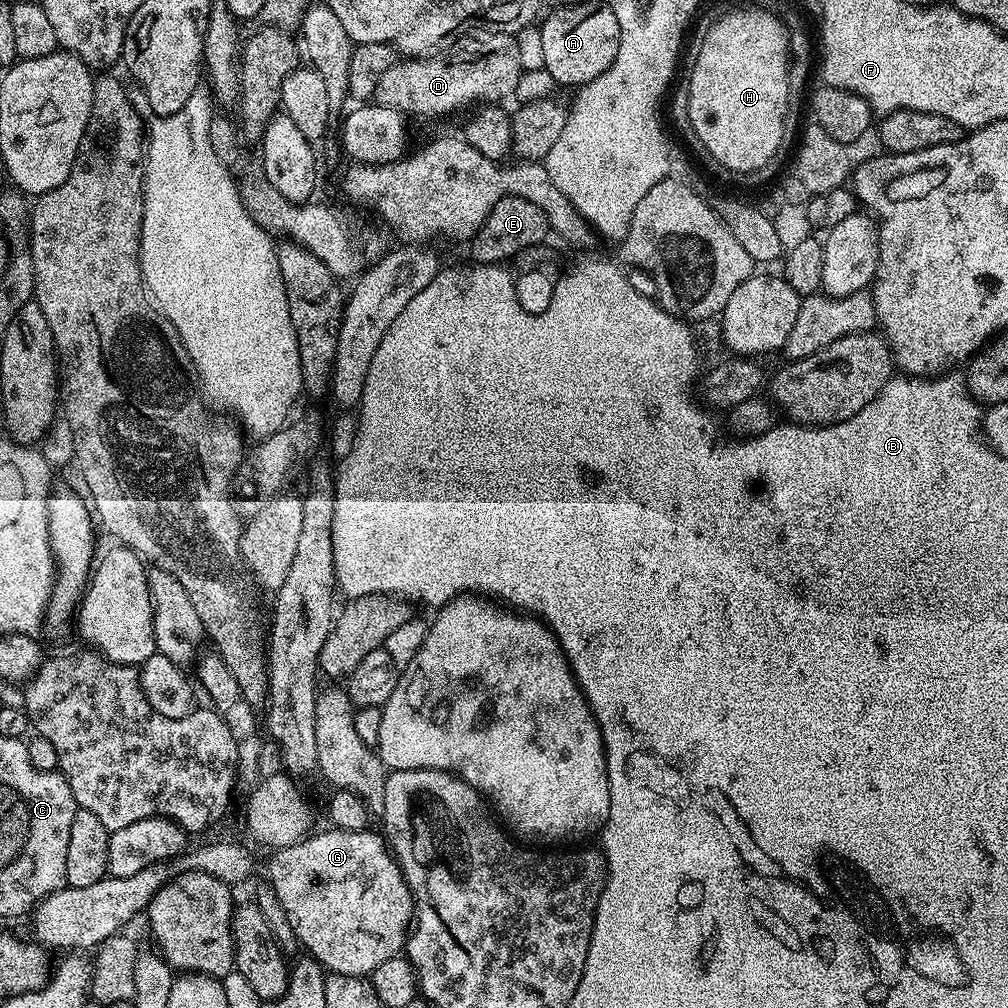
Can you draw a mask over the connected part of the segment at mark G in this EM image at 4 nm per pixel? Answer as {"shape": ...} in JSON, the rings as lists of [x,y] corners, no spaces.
{"shape":[[[332,828],[328,832],[309,834],[289,848],[278,848],[271,853],[272,861],[268,864],[268,880],[270,891],[278,894],[278,902],[282,902],[282,910],[286,910],[286,918],[290,918],[290,926],[294,926],[294,934],[299,940],[301,949],[311,959],[318,961],[329,973],[337,976],[371,977],[372,972],[378,970],[388,959],[399,957],[405,951],[408,943],[408,933],[414,923],[414,901],[412,892],[408,889],[400,865],[396,863],[383,835],[379,831],[365,830],[363,832],[343,832],[340,828]]]}

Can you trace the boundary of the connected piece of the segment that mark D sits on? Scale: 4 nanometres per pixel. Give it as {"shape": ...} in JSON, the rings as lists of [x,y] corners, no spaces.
{"shape":[[[507,32],[469,34],[443,56],[431,56],[425,60],[404,58],[392,64],[390,70],[376,79],[374,100],[409,117],[448,116],[467,104],[504,102],[519,86],[520,77],[522,71],[515,35]]]}

